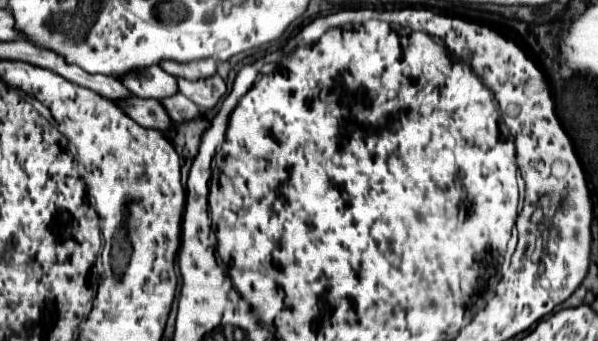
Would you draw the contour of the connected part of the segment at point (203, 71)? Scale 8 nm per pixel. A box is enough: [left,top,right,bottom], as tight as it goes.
[160,59,216,81]

